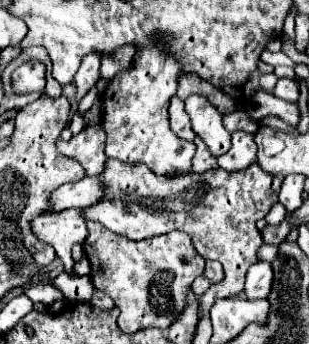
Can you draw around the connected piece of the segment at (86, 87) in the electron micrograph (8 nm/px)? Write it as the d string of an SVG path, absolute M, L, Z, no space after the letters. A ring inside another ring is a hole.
M86 55L82 59L80 69L74 75L74 85L76 85L76 103L96 85L98 81L98 69L100 69L100 59L102 55Z

